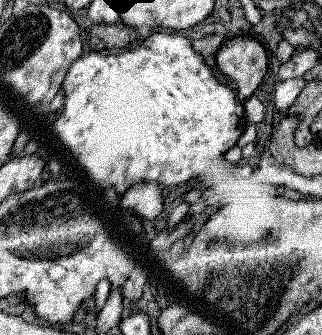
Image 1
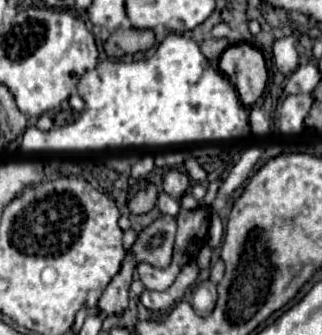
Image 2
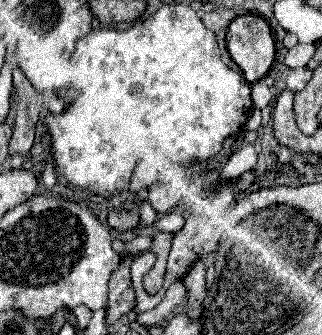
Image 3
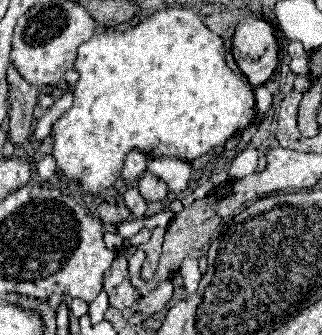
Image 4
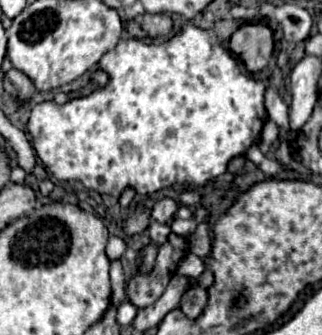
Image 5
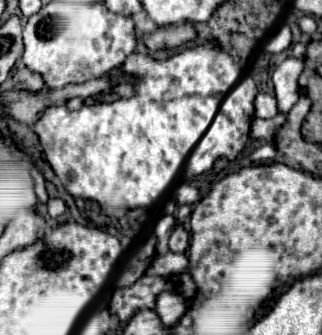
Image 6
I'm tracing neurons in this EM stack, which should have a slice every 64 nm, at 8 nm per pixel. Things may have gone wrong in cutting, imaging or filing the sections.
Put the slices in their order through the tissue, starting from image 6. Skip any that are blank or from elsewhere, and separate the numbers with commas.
6, 5, 2, 1, 3, 4

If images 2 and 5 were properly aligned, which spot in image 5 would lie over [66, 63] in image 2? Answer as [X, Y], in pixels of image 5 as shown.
[83, 43]

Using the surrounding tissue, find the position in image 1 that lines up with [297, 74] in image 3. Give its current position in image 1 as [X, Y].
[287, 87]

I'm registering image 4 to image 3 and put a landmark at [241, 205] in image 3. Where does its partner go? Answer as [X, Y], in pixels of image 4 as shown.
[247, 209]

